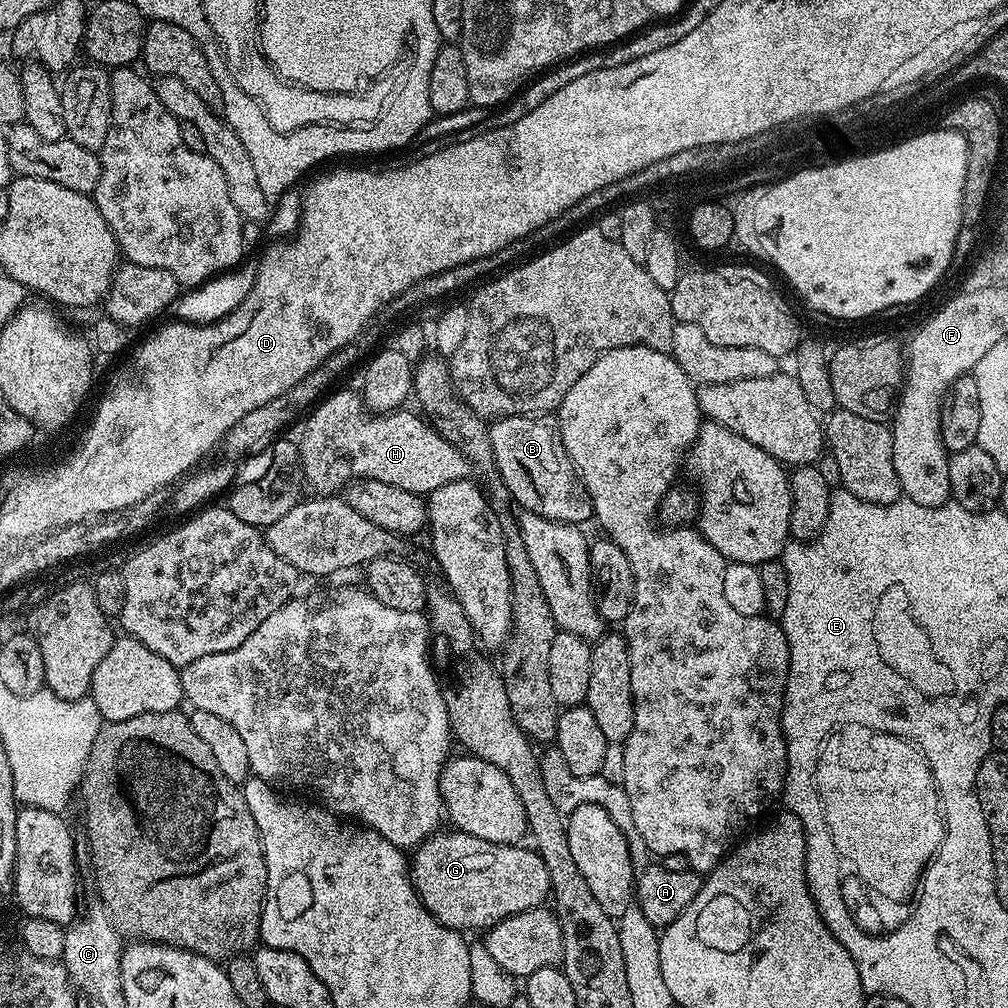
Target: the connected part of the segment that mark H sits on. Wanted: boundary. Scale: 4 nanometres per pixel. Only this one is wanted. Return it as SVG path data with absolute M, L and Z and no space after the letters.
M359 391L335 392L325 395L307 413L304 433L298 439L300 469L304 472L307 487L312 487L313 493L331 496L347 488L352 480L377 480L402 490L427 494L438 490L438 486L446 486L446 482L469 479L468 459L449 440L442 438L442 434L438 434L423 415L409 410L373 414Z

